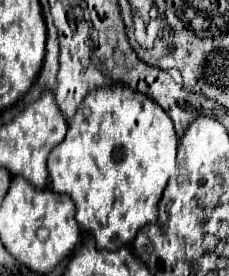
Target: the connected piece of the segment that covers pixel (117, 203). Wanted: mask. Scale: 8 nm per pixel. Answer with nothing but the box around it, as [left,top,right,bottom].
[47,84,177,250]

